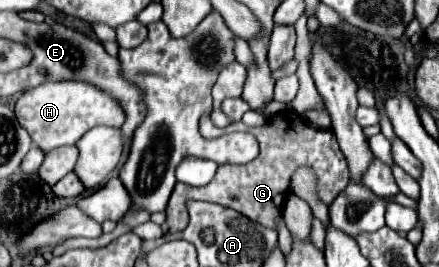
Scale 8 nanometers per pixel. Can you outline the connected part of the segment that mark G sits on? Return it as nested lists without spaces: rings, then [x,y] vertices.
[[[208,112],[206,116],[200,118],[200,132],[204,134],[204,138],[216,138],[216,136],[222,136],[228,132],[250,132],[256,136],[256,140],[260,144],[260,154],[248,164],[220,164],[214,180],[206,186],[194,188],[194,186],[178,182],[174,186],[174,192],[172,192],[168,208],[166,208],[168,218],[162,224],[164,234],[184,230],[184,226],[188,224],[188,214],[186,214],[188,200],[204,200],[204,202],[228,206],[228,208],[234,208],[240,214],[252,218],[254,222],[276,228],[276,218],[280,216],[284,198],[290,190],[290,176],[302,164],[308,164],[314,168],[314,172],[318,176],[318,194],[326,204],[330,204],[334,200],[334,196],[340,190],[344,190],[344,186],[348,184],[348,164],[346,164],[342,150],[338,148],[338,142],[336,142],[336,136],[332,134],[332,130],[312,128],[294,112],[280,112],[278,116],[270,118],[268,124],[262,128],[250,128],[244,122],[232,122],[226,128],[218,128],[218,126],[214,126],[210,114],[212,112]]]

